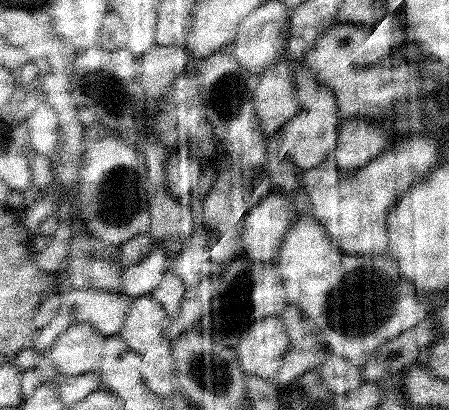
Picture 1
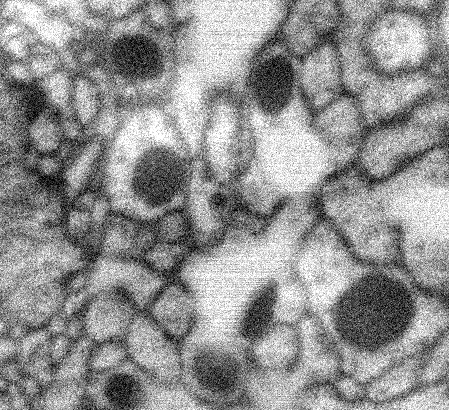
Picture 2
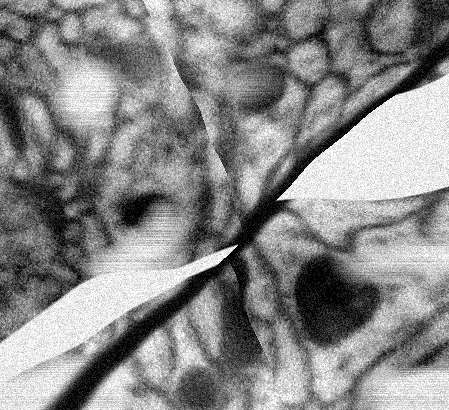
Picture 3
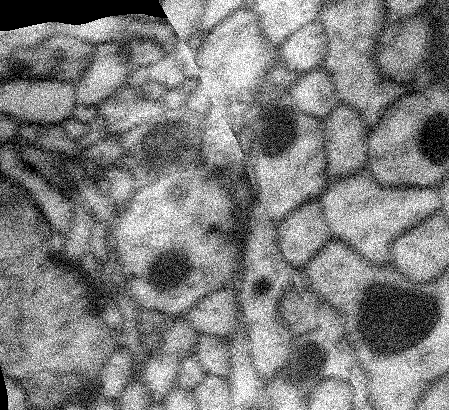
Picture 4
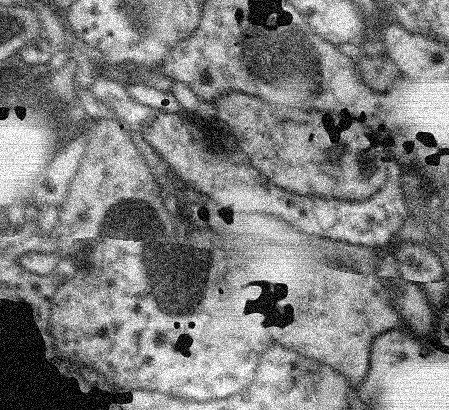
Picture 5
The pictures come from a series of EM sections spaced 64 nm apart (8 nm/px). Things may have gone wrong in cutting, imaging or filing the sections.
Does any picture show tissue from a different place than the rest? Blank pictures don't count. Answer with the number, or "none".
5

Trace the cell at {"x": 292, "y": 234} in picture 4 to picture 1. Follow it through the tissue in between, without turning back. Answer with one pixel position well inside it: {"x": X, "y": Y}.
{"x": 263, "y": 239}

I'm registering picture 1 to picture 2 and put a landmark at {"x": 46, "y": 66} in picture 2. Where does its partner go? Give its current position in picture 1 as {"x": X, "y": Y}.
{"x": 4, "y": 96}

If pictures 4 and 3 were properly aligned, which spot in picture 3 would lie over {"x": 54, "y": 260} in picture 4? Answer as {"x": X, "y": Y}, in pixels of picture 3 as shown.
{"x": 20, "y": 181}

